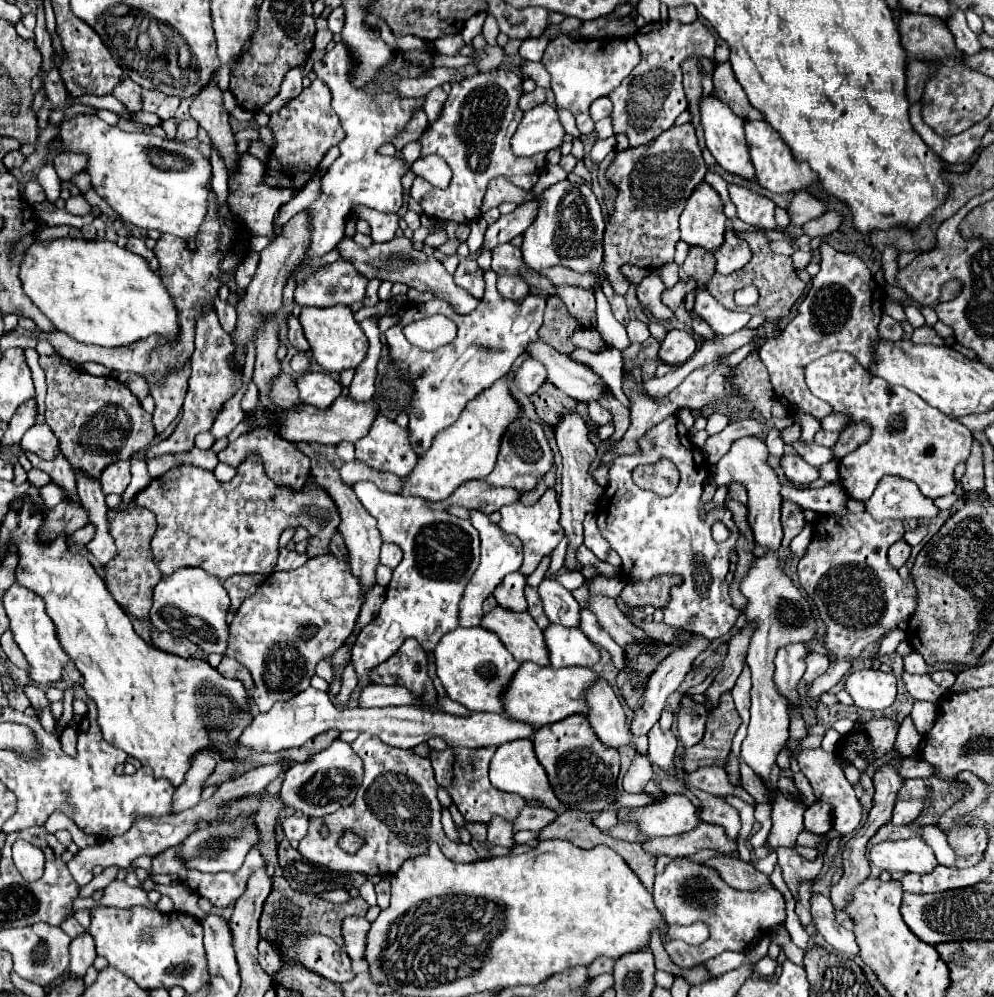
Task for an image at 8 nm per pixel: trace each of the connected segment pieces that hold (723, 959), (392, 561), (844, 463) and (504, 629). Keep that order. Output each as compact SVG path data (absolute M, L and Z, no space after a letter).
M727 951L727 953L721 953L719 957L715 959L709 959L705 965L707 973L709 973L709 979L715 979L727 971L733 971L737 969L741 963L745 961L745 955L743 953L733 953L733 951Z
M383 543L381 545L381 565L387 565L389 569L395 569L401 561L401 549L391 545L391 543Z
M831 353L811 361L805 367L805 383L809 391L827 401L833 411L847 413L853 421L867 419L873 425L871 439L839 461L839 481L851 497L867 501L877 483L887 475L913 481L929 499L955 491L953 469L969 457L973 443L971 431L965 425L927 405L913 391L889 385L885 379L863 371L859 361L849 353Z
M495 607L483 617L481 627L493 631L517 661L533 661L545 667L549 665L543 631L537 627L527 611L513 613L503 607Z

